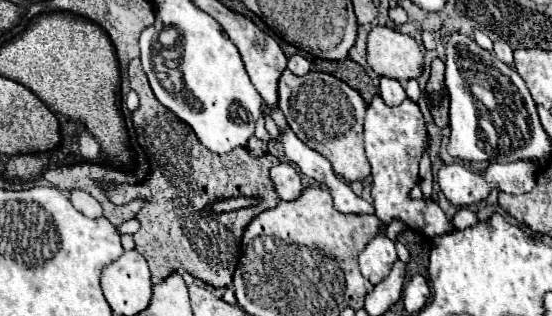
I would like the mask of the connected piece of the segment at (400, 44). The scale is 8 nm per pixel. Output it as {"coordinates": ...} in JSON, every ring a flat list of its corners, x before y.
{"coordinates":[[374,26,368,34,368,62,376,74,404,82,420,76,424,56,412,36,388,26]]}

